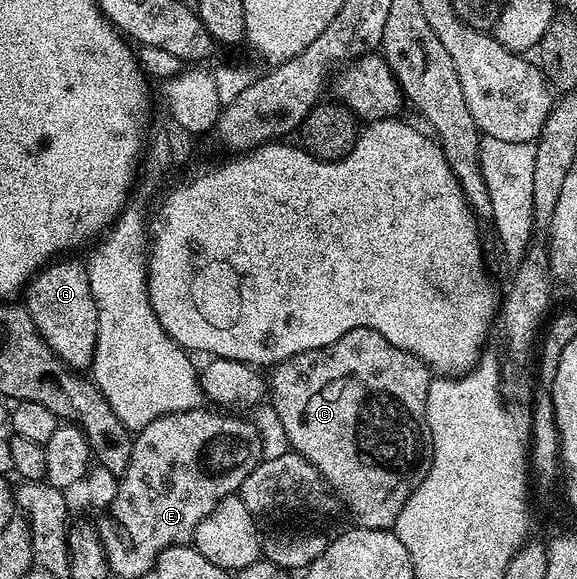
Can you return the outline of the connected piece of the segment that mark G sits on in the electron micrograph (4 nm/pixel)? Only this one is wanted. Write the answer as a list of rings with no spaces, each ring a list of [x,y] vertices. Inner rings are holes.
[[[76,256],[53,260],[28,283],[27,294],[28,311],[48,347],[73,370],[87,371],[96,355],[98,340],[98,308],[90,288],[87,265]]]

